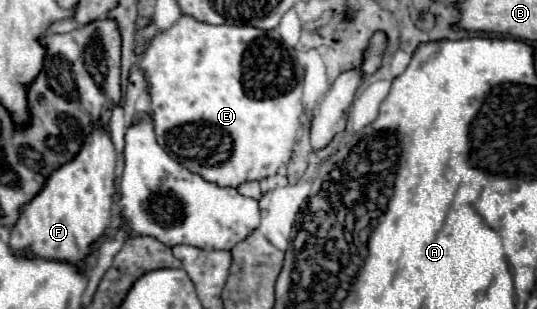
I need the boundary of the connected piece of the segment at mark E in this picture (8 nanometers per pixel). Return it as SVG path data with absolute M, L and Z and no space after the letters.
M182 16L174 26L170 26L168 30L164 30L164 32L160 32L152 38L152 42L148 44L148 48L142 56L140 70L146 76L146 82L150 84L156 140L166 150L166 154L172 156L172 160L178 160L190 172L200 174L204 180L214 182L218 186L236 188L236 186L240 186L244 182L250 182L250 180L262 180L262 178L274 176L278 172L278 168L284 166L290 160L292 144L296 142L298 128L300 128L300 118L302 118L302 112L304 112L304 108L302 108L304 68L298 64L294 52L284 46L284 42L278 34L276 34L276 42L274 42L274 36L270 32L264 32L264 30L258 30L258 28L252 28L252 26L230 26L230 24L212 26L212 24L198 22L192 16Z

